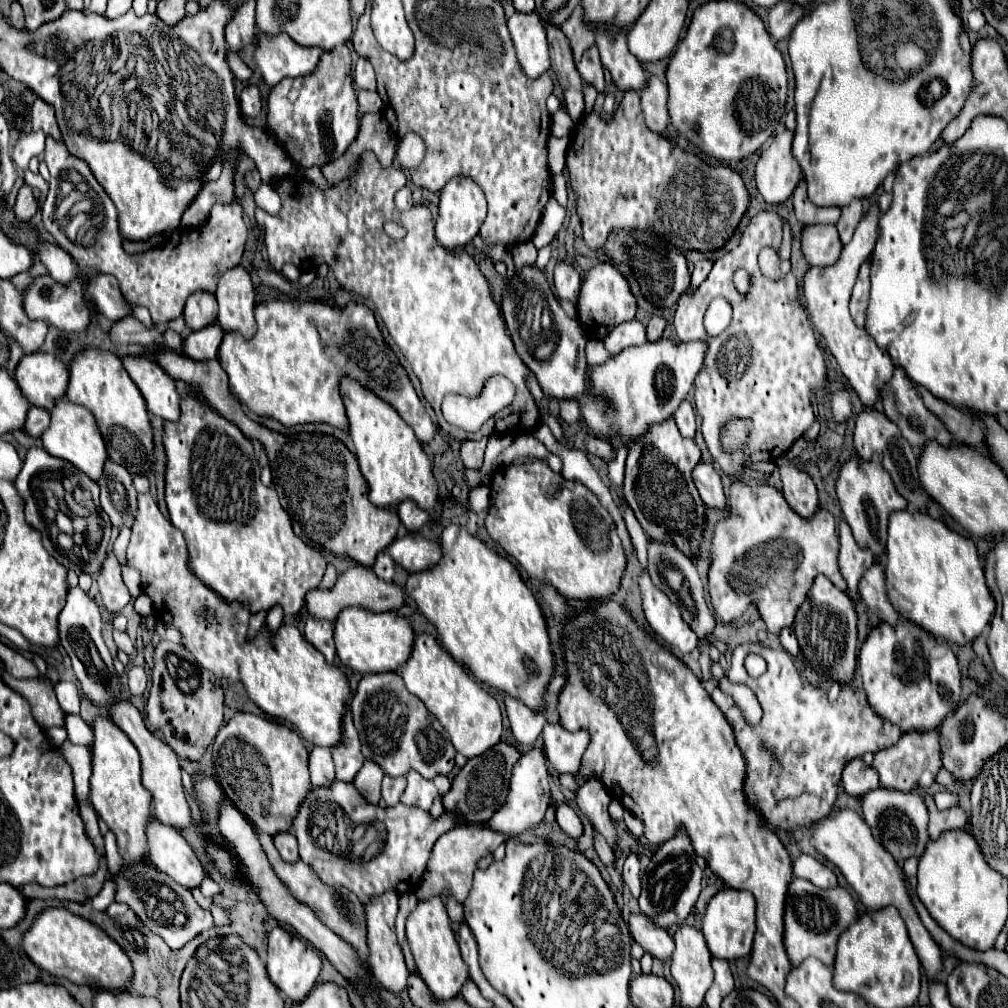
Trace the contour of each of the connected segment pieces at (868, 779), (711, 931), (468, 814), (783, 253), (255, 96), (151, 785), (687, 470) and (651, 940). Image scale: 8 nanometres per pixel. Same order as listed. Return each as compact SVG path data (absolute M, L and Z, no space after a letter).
M862 757L848 761L846 769L842 771L842 787L852 797L862 797L878 787L878 773L868 767Z
M720 889L710 899L706 913L702 917L702 933L714 957L730 961L730 959L740 959L750 955L754 931L756 931L756 909L754 909L754 897L748 891Z
M498 743L492 749L488 749L486 753L468 759L466 765L454 777L452 789L448 793L444 793L444 797L442 797L444 813L456 813L458 821L462 821L462 823L486 823L486 821L490 821L490 817L506 801L512 767L518 759L520 759L520 753L508 743Z
M783 220L783 237L781 246L779 249L779 257L782 260L789 260L791 256L791 243L792 243L792 234L790 225L788 225L787 220Z
M246 85L238 95L238 105L240 105L240 113L244 117L256 117L262 109L258 87L256 85Z
M120 701L112 707L112 721L128 735L128 739L136 745L136 749L140 753L142 783L154 797L154 817L164 825L170 825L170 827L176 827L176 829L188 829L190 823L192 823L192 813L190 813L190 803L188 803L184 787L182 787L180 763L178 763L176 753L164 741L154 737L144 727L140 711L130 701Z
M666 419L664 423L654 425L640 441L630 445L624 479L624 497L648 539L674 543L690 559L698 555L706 521L706 505L692 481L692 469L698 461L700 449L694 439L682 437L676 423Z
M630 913L628 925L630 925L630 935L646 953L650 953L660 961L672 957L672 951L674 951L672 937L668 935L666 929L656 927L650 917L640 913Z

